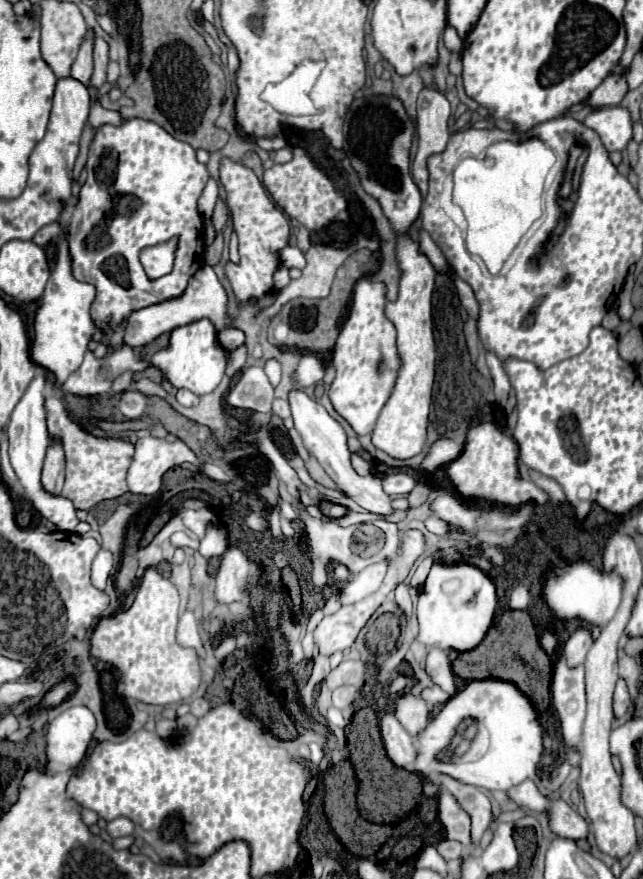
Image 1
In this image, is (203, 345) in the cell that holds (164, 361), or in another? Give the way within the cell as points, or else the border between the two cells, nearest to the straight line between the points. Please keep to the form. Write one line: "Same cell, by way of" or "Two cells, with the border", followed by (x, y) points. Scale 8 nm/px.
Same cell, by way of (184, 353)

